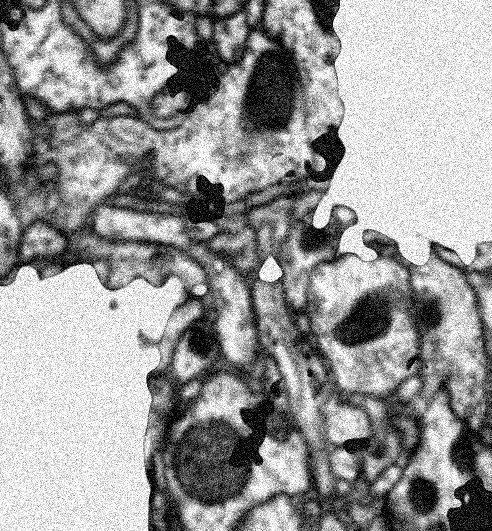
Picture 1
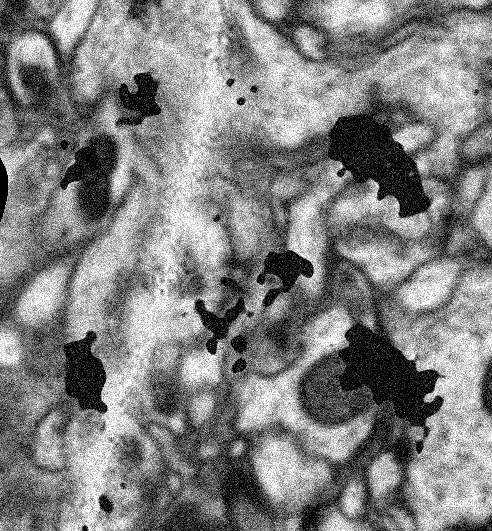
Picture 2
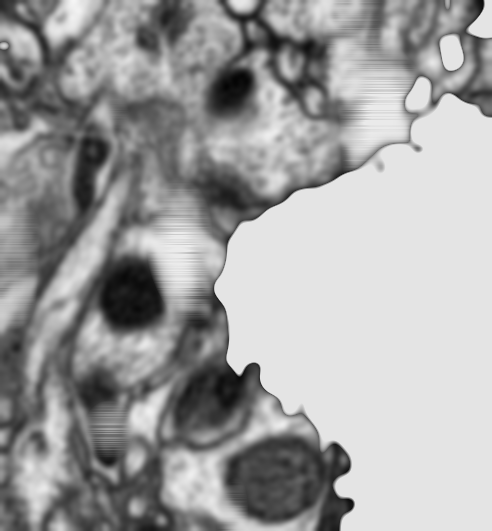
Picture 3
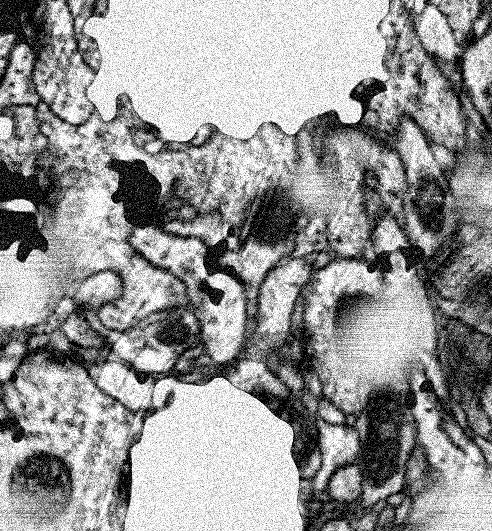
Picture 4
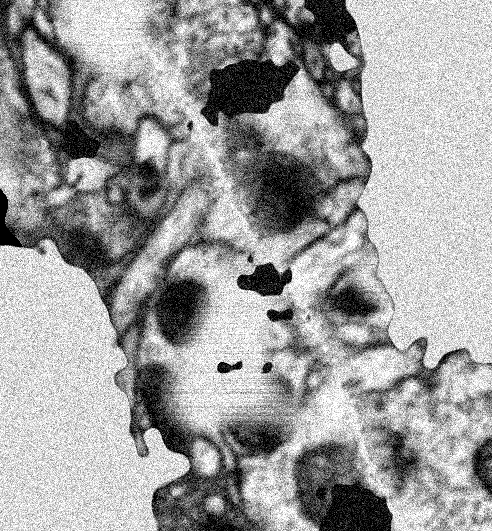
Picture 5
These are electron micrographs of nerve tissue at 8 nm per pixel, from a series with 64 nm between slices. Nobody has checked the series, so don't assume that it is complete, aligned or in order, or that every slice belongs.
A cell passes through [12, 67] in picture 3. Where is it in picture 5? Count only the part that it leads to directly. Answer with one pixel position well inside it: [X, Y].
[48, 75]

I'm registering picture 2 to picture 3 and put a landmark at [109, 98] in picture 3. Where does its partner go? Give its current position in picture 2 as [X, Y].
[113, 83]

